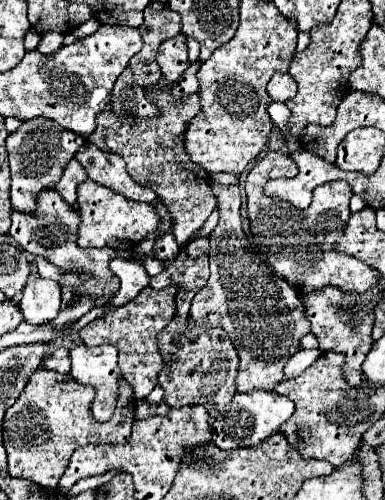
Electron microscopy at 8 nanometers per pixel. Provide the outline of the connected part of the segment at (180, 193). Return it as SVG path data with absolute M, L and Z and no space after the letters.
M162 89L154 95L154 103L158 103L162 109L162 115L154 121L122 121L122 117L114 117L110 109L102 111L98 115L98 127L88 137L88 141L98 145L98 149L102 151L118 153L126 161L128 175L138 185L154 189L172 217L172 233L178 245L184 245L216 209L214 193L208 189L208 173L200 165L194 165L184 151L184 133L188 129L188 123L200 109L198 93L186 97L180 105L176 105L170 99L170 93Z

